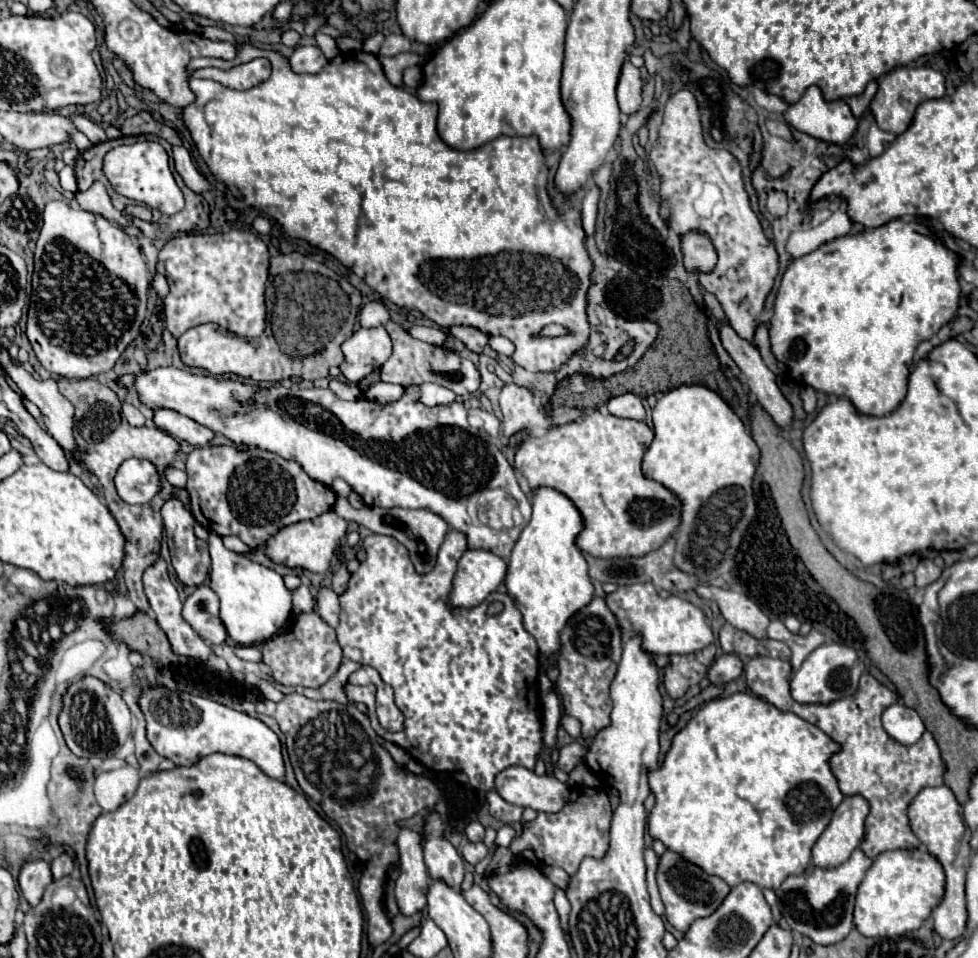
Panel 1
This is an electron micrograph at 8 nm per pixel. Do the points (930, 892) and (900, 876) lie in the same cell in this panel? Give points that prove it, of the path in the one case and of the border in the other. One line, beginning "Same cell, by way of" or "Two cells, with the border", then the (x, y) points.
Same cell, by way of (916, 880)

